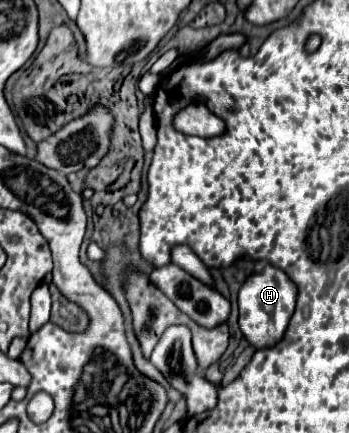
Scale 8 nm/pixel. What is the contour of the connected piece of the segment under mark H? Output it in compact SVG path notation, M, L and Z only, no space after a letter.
M267 264L261 272L251 274L239 290L239 328L249 344L253 344L255 348L269 348L277 344L283 338L287 324L293 316L295 300L297 286L283 270Z

